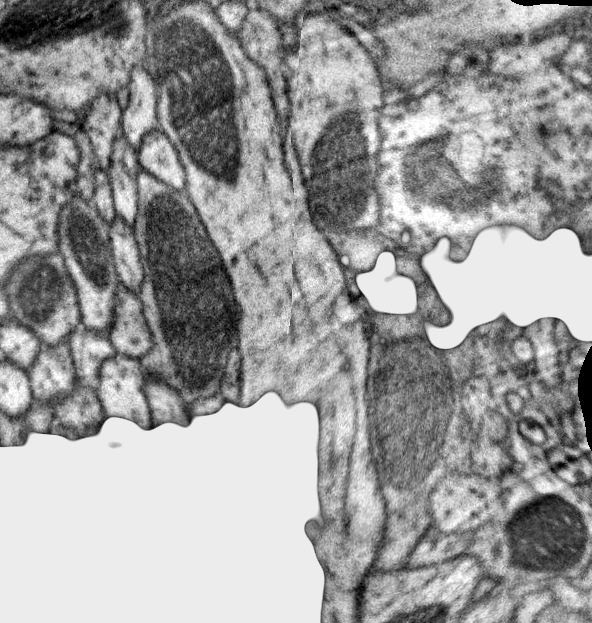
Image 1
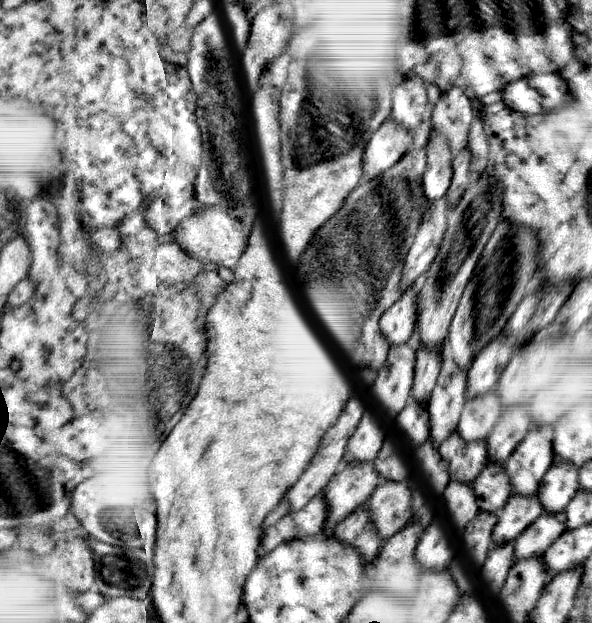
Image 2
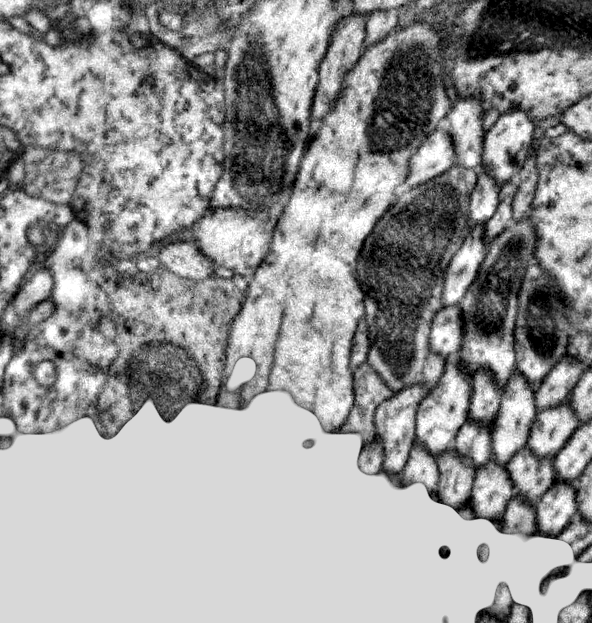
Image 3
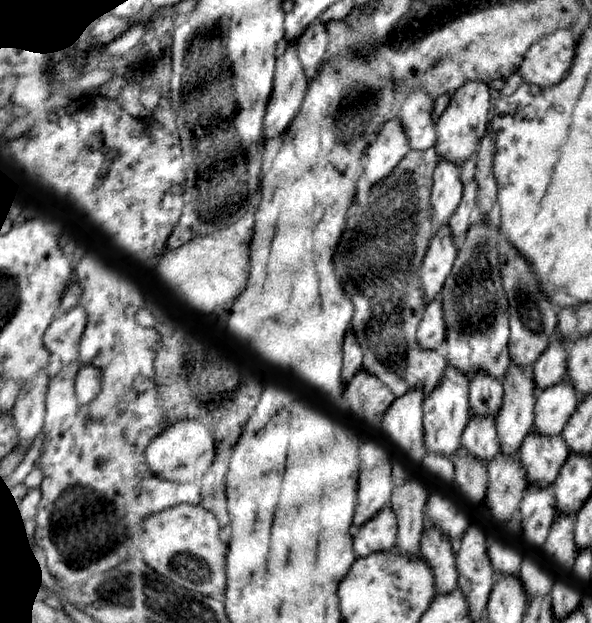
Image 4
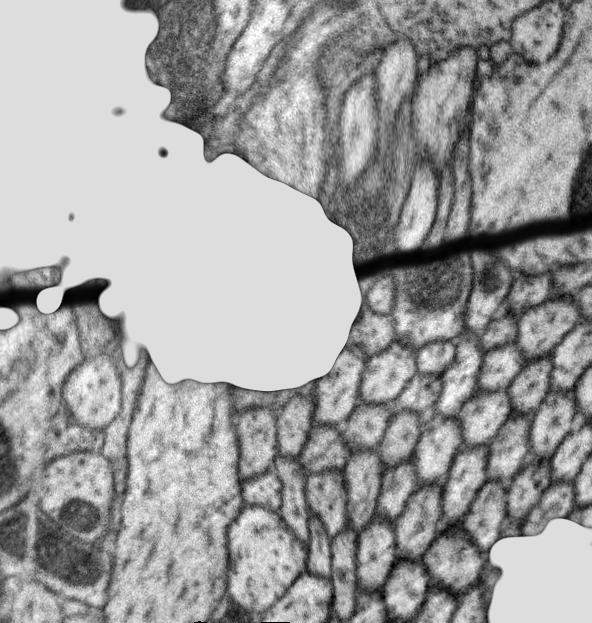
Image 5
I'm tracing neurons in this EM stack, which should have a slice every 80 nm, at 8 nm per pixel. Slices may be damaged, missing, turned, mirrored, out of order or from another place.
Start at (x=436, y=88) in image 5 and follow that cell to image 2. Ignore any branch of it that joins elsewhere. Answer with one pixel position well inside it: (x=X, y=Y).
(x=453, y=114)

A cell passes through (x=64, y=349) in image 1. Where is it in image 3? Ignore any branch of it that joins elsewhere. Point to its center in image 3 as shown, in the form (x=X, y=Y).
(x=510, y=429)

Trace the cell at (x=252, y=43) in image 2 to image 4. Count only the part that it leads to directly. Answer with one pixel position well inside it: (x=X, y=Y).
(x=289, y=89)

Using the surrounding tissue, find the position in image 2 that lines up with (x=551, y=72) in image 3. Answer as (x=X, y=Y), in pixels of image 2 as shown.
(x=478, y=53)

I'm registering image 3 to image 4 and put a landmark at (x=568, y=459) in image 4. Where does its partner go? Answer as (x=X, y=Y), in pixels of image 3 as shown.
(x=548, y=495)

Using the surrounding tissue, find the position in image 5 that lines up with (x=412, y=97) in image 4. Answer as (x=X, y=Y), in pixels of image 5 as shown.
(x=405, y=27)

